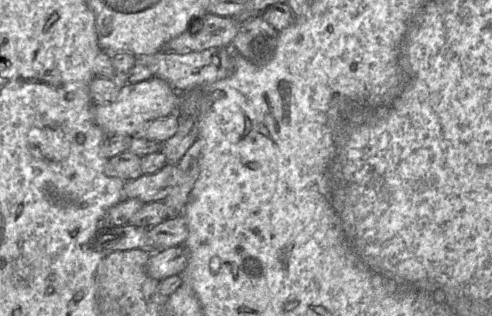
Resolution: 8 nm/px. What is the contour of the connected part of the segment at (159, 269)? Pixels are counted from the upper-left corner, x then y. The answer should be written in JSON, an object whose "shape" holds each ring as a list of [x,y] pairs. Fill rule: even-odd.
{"shape":[[[183,245],[151,252],[146,265],[148,275],[157,281],[182,274],[188,264],[188,254]]]}

